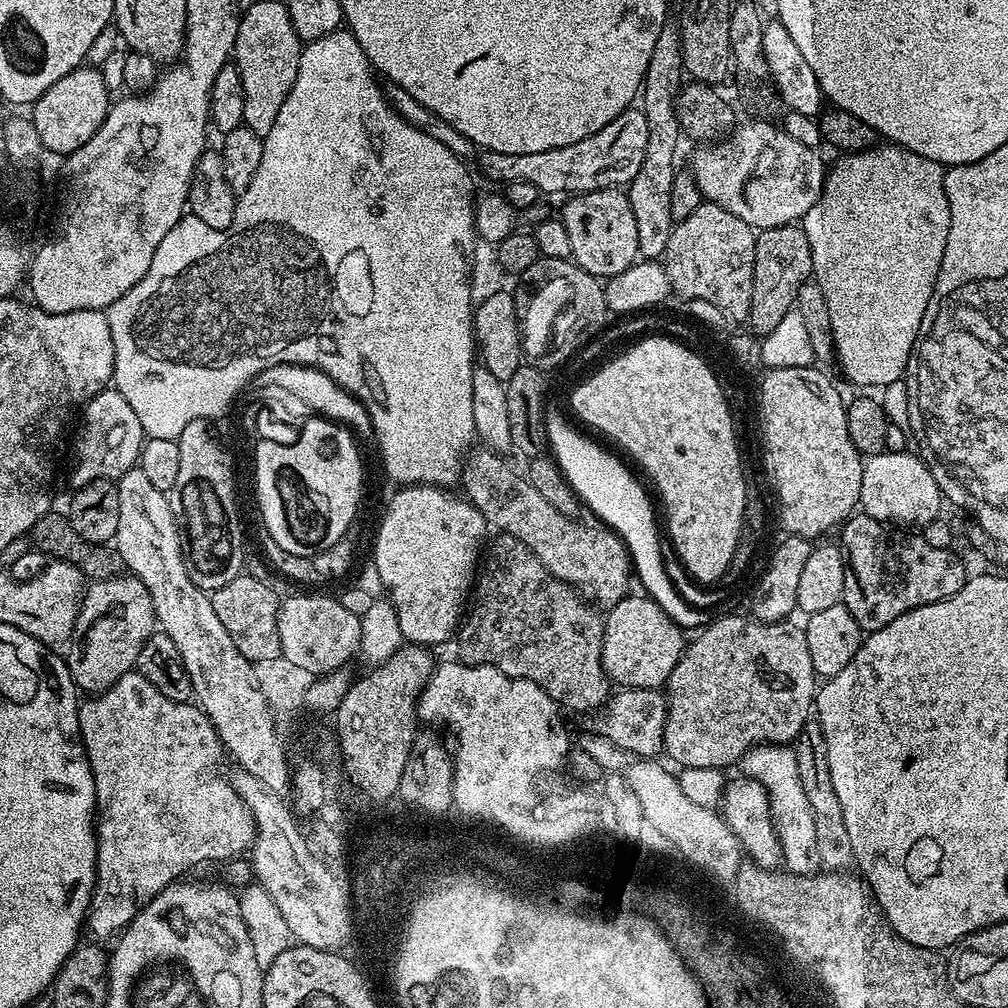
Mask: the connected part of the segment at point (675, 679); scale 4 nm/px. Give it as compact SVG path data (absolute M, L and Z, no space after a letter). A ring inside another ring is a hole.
M720 630L718 652L714 646L706 648L706 638L708 644L714 640L701 631L693 644L691 641L685 647L668 679L663 755L669 756L680 768L706 766L728 770L758 744L791 745L813 715L818 691L816 672L792 676L792 684L788 680L780 680L780 684L746 680L746 676L738 676L732 666L728 668L724 630Z

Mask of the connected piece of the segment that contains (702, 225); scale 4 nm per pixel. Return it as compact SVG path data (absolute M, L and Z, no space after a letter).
M701 202L698 210L690 214L690 218L679 221L670 234L670 242L666 242L666 250L662 260L668 266L673 284L686 296L704 296L712 300L717 307L724 308L728 316L747 321L750 314L750 294L754 278L754 246L756 232L742 218L734 218L730 210L722 210L722 206Z

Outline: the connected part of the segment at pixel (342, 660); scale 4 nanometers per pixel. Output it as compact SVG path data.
M288 596L280 600L278 610L278 638L280 654L303 670L323 674L345 667L353 655L357 655L360 646L360 617L350 614L333 596Z

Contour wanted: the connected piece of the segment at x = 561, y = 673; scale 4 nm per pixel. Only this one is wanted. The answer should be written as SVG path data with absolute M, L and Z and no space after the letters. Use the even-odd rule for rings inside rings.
M503 534L497 535L496 538L497 540L493 544L491 541L487 545L486 555L482 560L482 567L479 569L474 581L474 591L470 596L470 607L467 609L466 615L463 617L462 623L458 628L458 640L460 636L459 659L466 664L494 666L498 670L502 670L502 674L506 674L510 678L522 678L526 682L534 682L534 686L542 686L542 690L546 690L546 694L550 694L550 698L554 703L559 704L561 709L568 711L569 708L572 712L588 712L587 714L592 714L597 710L603 709L608 703L610 681L602 666L604 622L601 613L596 613L594 610L596 608L580 592L573 588L572 585L556 578L518 538Z

